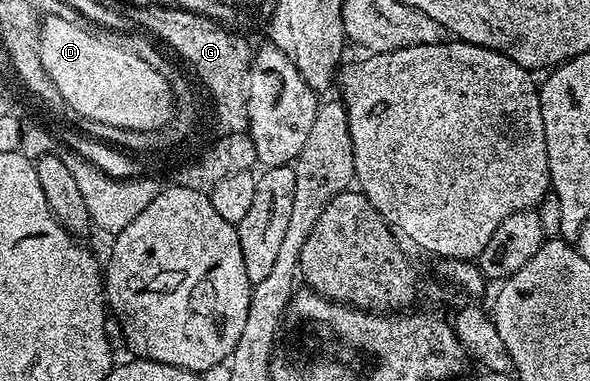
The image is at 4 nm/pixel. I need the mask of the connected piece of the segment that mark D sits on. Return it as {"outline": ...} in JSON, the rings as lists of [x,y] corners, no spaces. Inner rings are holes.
{"outline":[[[44,16],[40,25],[40,58],[42,66],[46,70],[46,74],[50,74],[50,82],[54,82],[54,86],[58,88],[58,94],[62,94],[62,98],[68,106],[72,107],[79,116],[90,118],[94,122],[106,122],[106,126],[118,126],[119,128],[128,128],[131,132],[147,132],[155,133],[155,128],[160,128],[168,119],[174,116],[174,92],[168,89],[168,84],[164,81],[164,76],[160,72],[155,72],[146,61],[140,56],[135,56],[132,52],[123,52],[120,48],[115,48],[108,40],[99,40],[92,32],[87,32],[83,28],[83,23],[76,20],[67,20],[66,18],[56,18],[54,16]]]}

